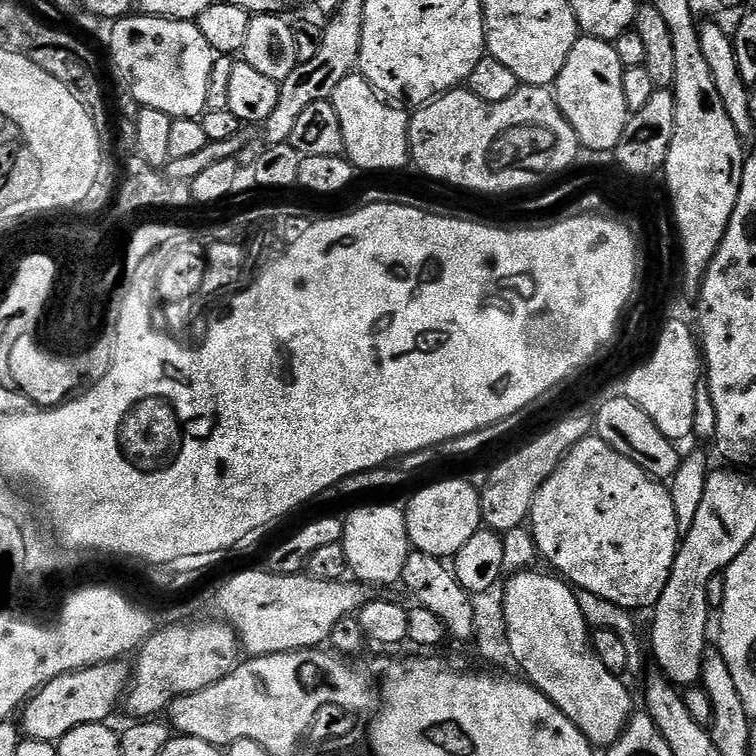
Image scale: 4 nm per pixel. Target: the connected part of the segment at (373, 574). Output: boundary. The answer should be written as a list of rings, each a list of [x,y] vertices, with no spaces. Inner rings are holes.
[[[372,504],[369,508],[356,508],[349,516],[343,517],[344,539],[342,541],[346,550],[346,562],[348,571],[359,583],[365,586],[372,584],[396,584],[399,585],[403,578],[403,567],[406,565],[410,551],[408,543],[408,531],[406,530],[406,518],[403,511],[392,504]]]

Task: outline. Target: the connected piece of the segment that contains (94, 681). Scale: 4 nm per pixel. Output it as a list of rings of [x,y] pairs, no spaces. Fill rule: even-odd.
[[[127,659],[111,660],[93,668],[79,668],[76,672],[63,672],[50,683],[43,684],[23,705],[22,732],[29,740],[59,742],[72,728],[87,724],[111,721],[116,707],[121,707],[122,697],[130,684],[133,665]]]

